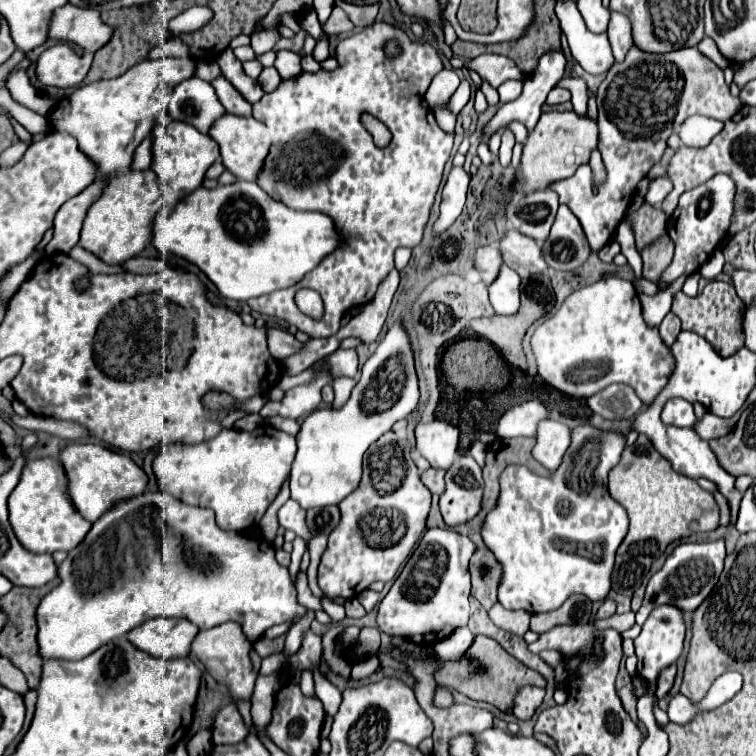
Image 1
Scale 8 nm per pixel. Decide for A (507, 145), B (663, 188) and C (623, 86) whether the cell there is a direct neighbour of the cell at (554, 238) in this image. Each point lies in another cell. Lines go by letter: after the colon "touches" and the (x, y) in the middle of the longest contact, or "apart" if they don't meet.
A: apart
B: apart
C: touches (580, 224)

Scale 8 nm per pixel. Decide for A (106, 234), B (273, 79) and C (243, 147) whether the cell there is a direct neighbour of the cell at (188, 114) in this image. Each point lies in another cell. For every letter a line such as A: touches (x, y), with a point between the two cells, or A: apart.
A: touches (174, 88)
B: apart
C: touches (215, 121)

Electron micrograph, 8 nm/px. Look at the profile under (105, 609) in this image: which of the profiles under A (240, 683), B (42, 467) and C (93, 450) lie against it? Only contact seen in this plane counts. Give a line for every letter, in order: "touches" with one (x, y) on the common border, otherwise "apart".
A: touches (232, 621)
B: touches (82, 540)
C: touches (115, 503)

